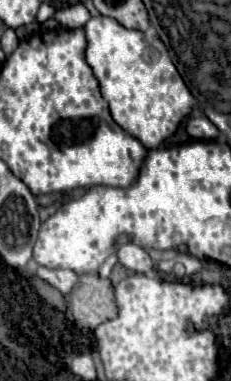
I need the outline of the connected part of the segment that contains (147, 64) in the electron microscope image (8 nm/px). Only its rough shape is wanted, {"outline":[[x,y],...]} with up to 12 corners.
{"outline":[[85,24],[113,120],[149,150],[197,100],[165,46]]}

